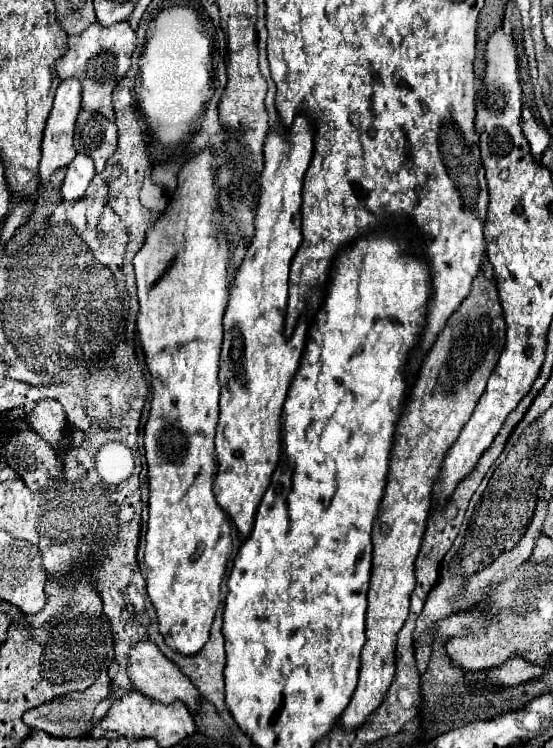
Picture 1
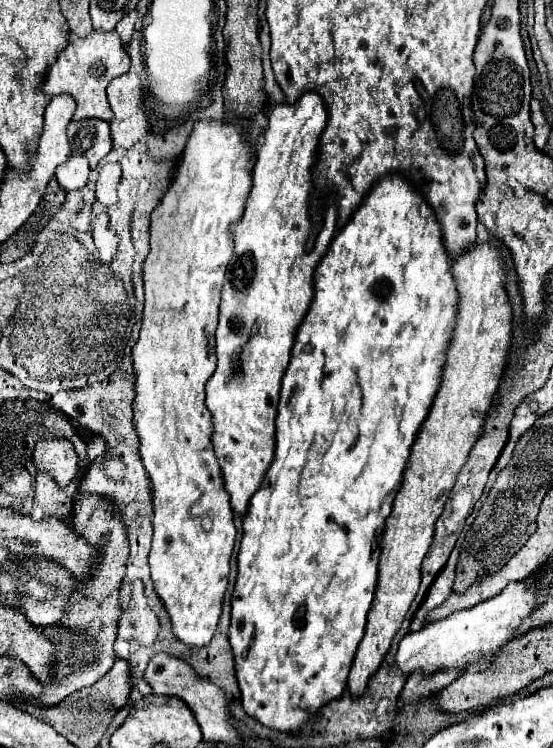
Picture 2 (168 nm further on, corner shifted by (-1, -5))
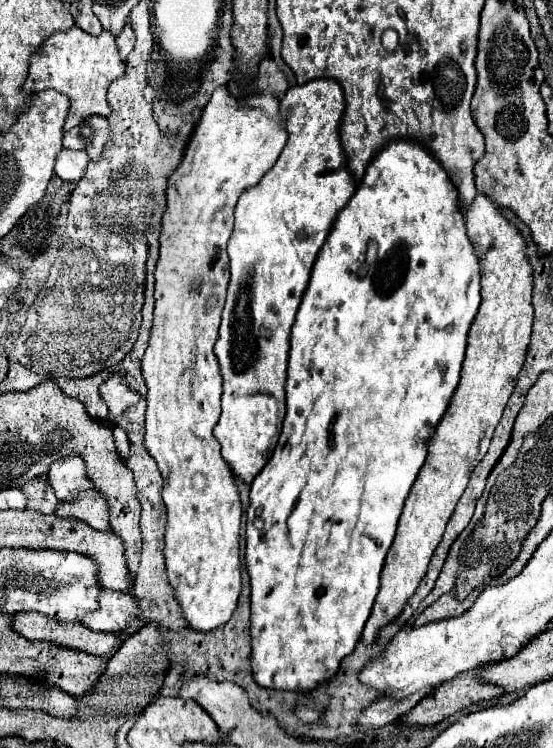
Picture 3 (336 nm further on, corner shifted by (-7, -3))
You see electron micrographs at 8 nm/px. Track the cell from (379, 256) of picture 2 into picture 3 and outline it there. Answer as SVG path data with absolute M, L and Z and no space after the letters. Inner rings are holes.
M391 140L387 142L387 148L381 148L377 152L377 156L373 156L371 164L367 166L365 170L365 176L361 178L361 182L357 184L357 190L355 194L351 196L351 200L347 202L345 208L341 208L341 212L337 214L333 226L331 226L331 232L323 244L323 248L319 250L317 254L317 260L313 264L313 272L311 272L311 280L309 280L309 286L303 294L303 302L297 310L297 320L291 328L291 350L289 350L289 360L287 368L287 414L285 414L285 422L283 422L283 430L281 430L281 438L277 442L277 448L273 450L273 456L269 458L269 462L265 464L265 468L255 476L253 484L251 484L251 504L249 504L249 510L247 510L247 570L249 570L249 576L251 576L251 644L253 644L253 654L251 654L251 666L253 666L253 676L255 676L255 682L261 684L261 686L267 686L267 688L277 688L277 690L303 690L303 692L309 692L313 688L317 688L323 680L329 680L329 676L335 676L337 668L339 668L339 662L349 656L353 650L355 650L355 644L363 632L363 626L371 614L371 608L373 608L373 602L375 602L375 596L379 592L379 574L381 574L381 568L383 568L383 562L385 562L385 556L387 556L387 550L393 542L393 536L395 536L395 528L397 528L397 520L401 516L401 510L403 510L403 504L405 504L405 498L417 478L417 472L419 468L423 466L425 458L427 458L427 444L437 428L437 424L441 422L447 406L449 406L449 400L459 384L459 372L461 372L461 364L463 364L463 358L465 358L465 346L467 346L467 332L469 332L469 326L477 314L477 308L479 308L479 260L475 256L475 250L473 250L473 244L467 236L467 230L465 230L465 214L463 214L463 208L459 206L459 192L457 188L453 186L449 174L445 172L445 168L441 166L441 162L429 152L429 148L425 144L417 144L415 140ZM369 240L375 240L379 244L379 252L377 252L377 260L373 260L371 264L365 260L365 254L367 254L367 244Z

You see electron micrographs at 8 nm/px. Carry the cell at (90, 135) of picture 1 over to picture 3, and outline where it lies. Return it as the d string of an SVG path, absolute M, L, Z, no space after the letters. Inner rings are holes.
M89 116L63 136L63 146L69 150L85 150L91 160L99 160L107 140L107 120L103 116Z

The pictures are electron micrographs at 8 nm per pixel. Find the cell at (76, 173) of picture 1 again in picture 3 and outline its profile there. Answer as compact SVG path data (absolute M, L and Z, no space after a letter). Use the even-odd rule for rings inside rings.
M63 148L55 160L55 174L65 182L79 182L89 164L87 152L75 152Z

